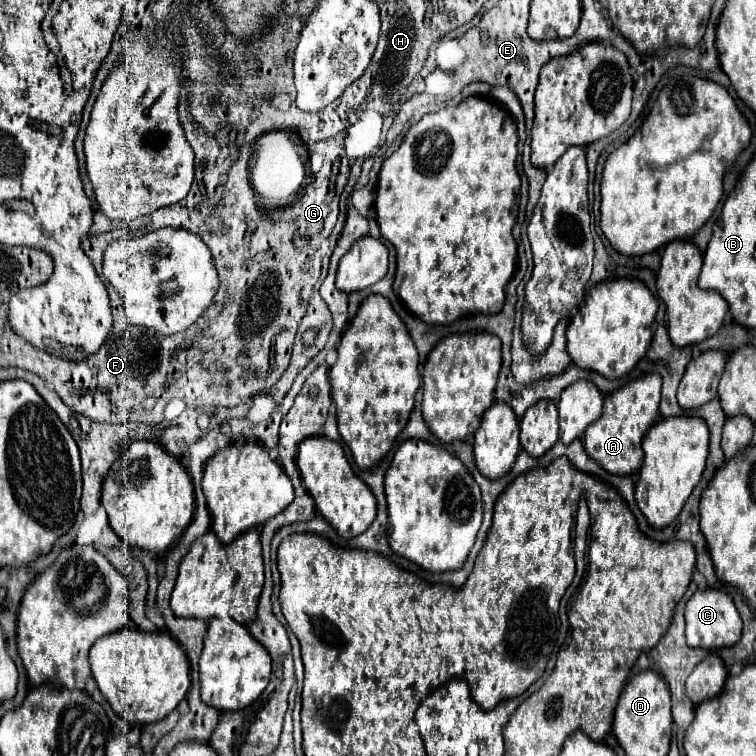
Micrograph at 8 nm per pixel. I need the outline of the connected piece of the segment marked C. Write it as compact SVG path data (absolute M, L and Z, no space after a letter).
M706 589L706 591L696 591L686 603L686 639L690 647L700 647L700 649L732 647L740 639L740 633L742 633L742 619L730 595L718 589Z

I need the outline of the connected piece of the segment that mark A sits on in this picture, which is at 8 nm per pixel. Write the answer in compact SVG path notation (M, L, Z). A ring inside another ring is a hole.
M646 373L636 381L606 395L602 417L594 421L594 425L588 425L584 433L584 449L608 473L630 475L640 469L642 437L658 417L660 389L662 389L662 377L658 377L658 373Z

